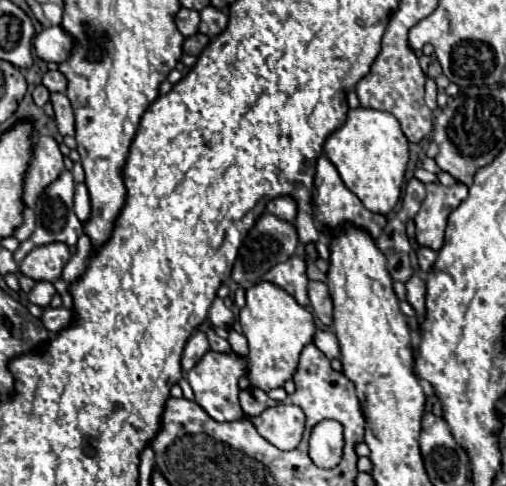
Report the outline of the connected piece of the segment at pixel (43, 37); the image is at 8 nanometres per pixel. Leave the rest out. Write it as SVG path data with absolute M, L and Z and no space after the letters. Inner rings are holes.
M49 26L35 36L33 48L43 62L59 64L67 60L67 52L71 50L71 40L67 40L67 34L59 26Z

